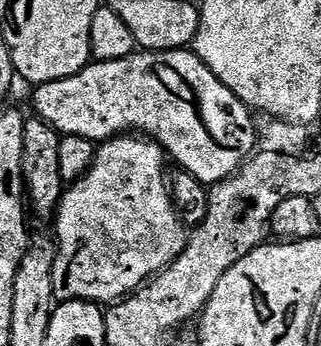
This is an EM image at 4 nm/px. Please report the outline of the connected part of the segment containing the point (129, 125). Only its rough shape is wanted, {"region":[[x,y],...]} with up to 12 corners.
{"region":[[192,49],[32,88],[36,118],[140,133],[212,185],[254,154],[245,102]]}

